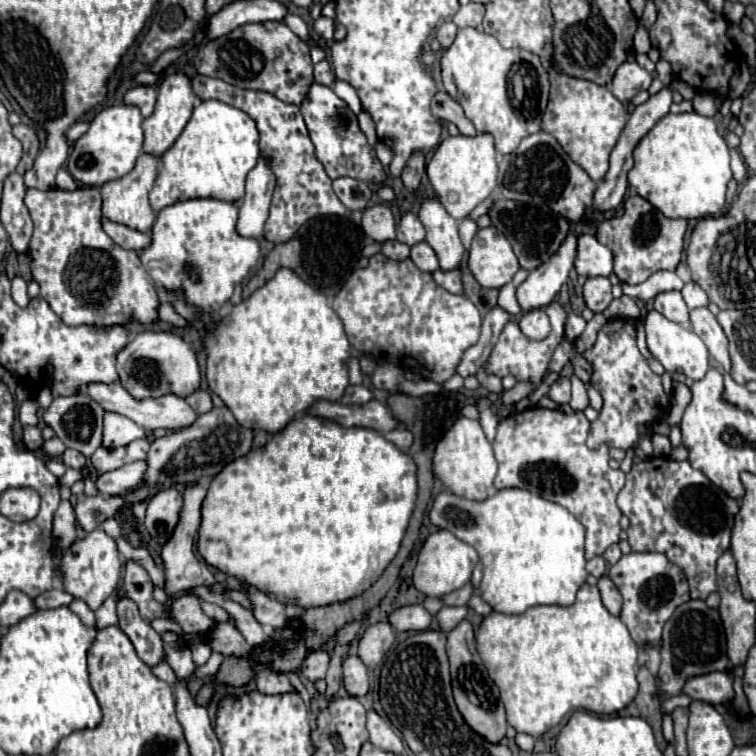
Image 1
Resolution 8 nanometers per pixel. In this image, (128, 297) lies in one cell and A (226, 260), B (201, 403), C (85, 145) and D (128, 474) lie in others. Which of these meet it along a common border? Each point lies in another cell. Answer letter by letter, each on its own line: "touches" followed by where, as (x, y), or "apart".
A: touches (145, 269)
B: apart
C: touches (90, 186)
D: apart

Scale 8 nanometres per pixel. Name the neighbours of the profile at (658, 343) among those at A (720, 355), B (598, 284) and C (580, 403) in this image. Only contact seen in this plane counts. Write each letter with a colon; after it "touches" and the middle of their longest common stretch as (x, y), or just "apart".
A: touches (702, 341)
B: apart
C: apart

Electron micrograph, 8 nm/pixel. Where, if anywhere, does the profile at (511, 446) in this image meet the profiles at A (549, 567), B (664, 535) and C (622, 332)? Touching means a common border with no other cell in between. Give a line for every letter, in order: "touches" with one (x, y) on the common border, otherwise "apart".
A: touches (555, 503)
B: touches (617, 496)
C: touches (589, 433)

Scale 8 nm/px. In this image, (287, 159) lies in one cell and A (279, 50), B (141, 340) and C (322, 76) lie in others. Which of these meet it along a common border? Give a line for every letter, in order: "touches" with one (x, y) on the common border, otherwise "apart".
A: touches (249, 89)
B: apart
C: apart

